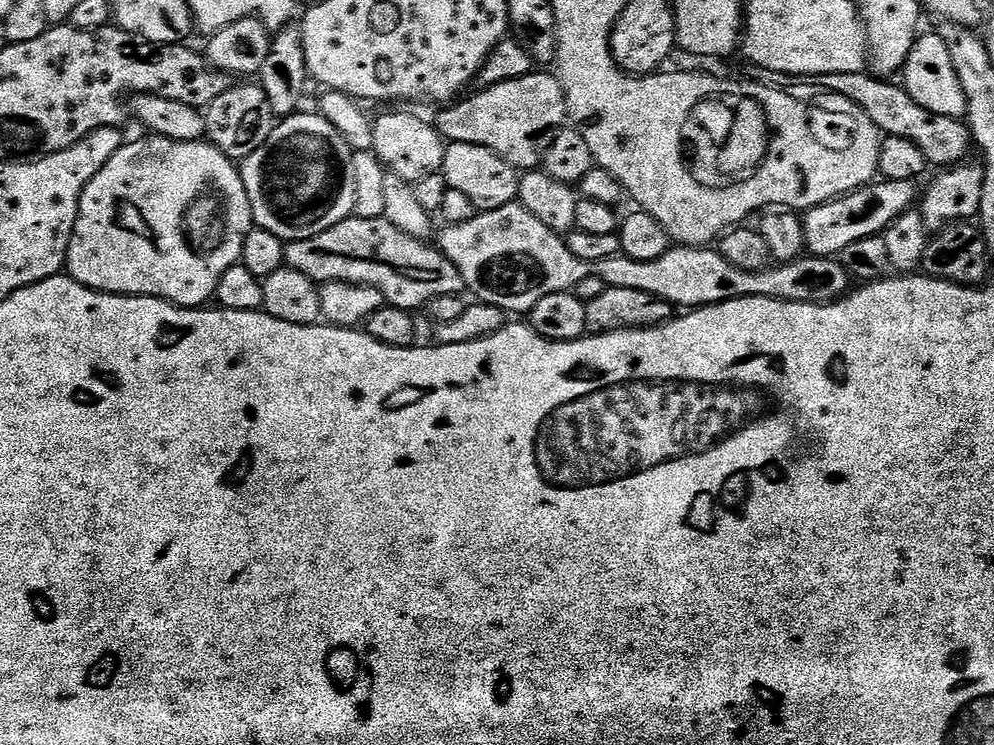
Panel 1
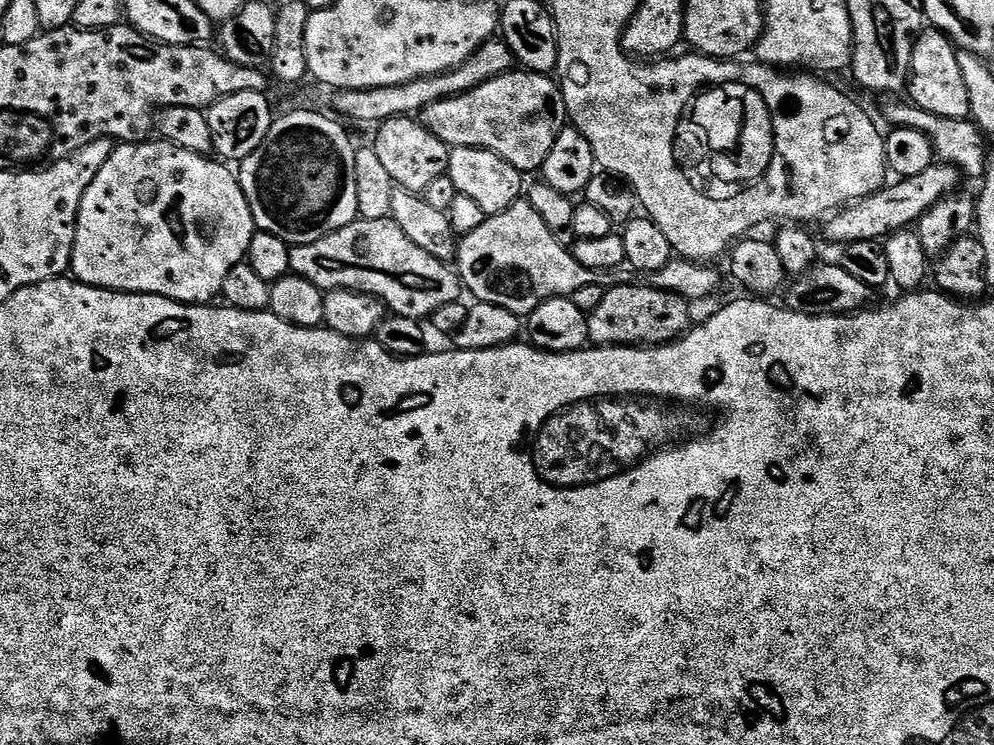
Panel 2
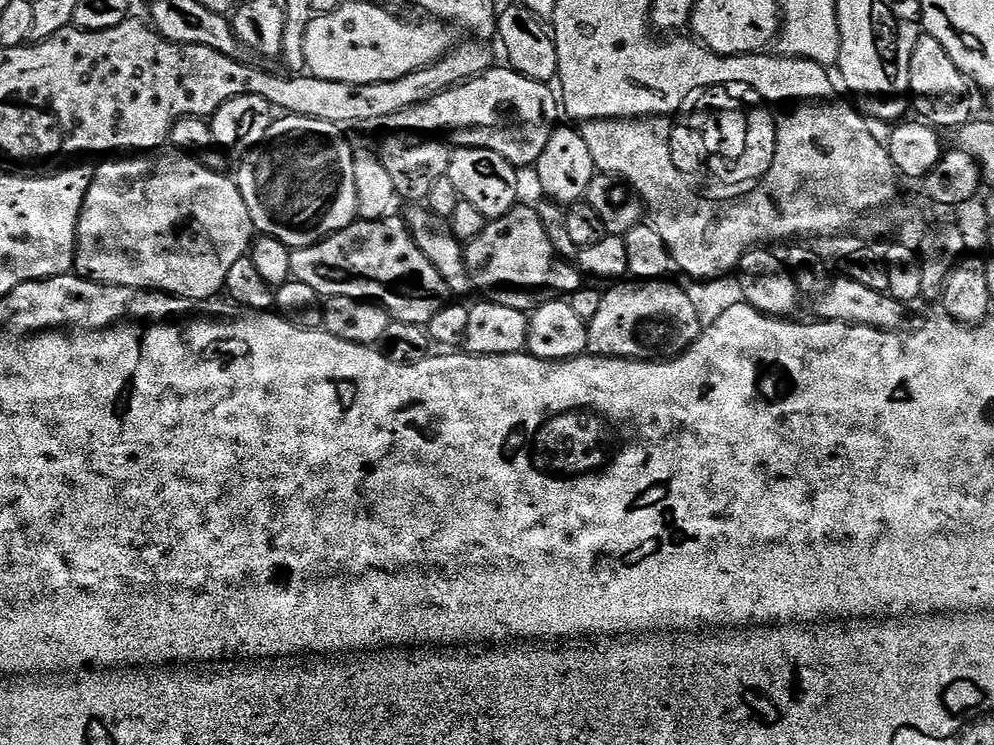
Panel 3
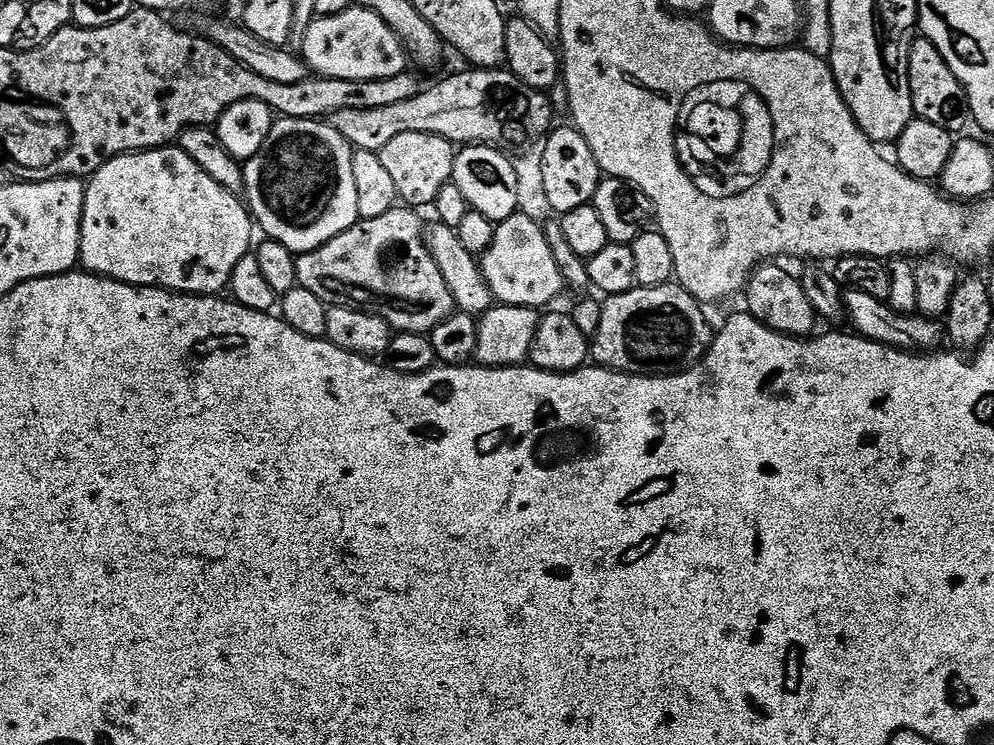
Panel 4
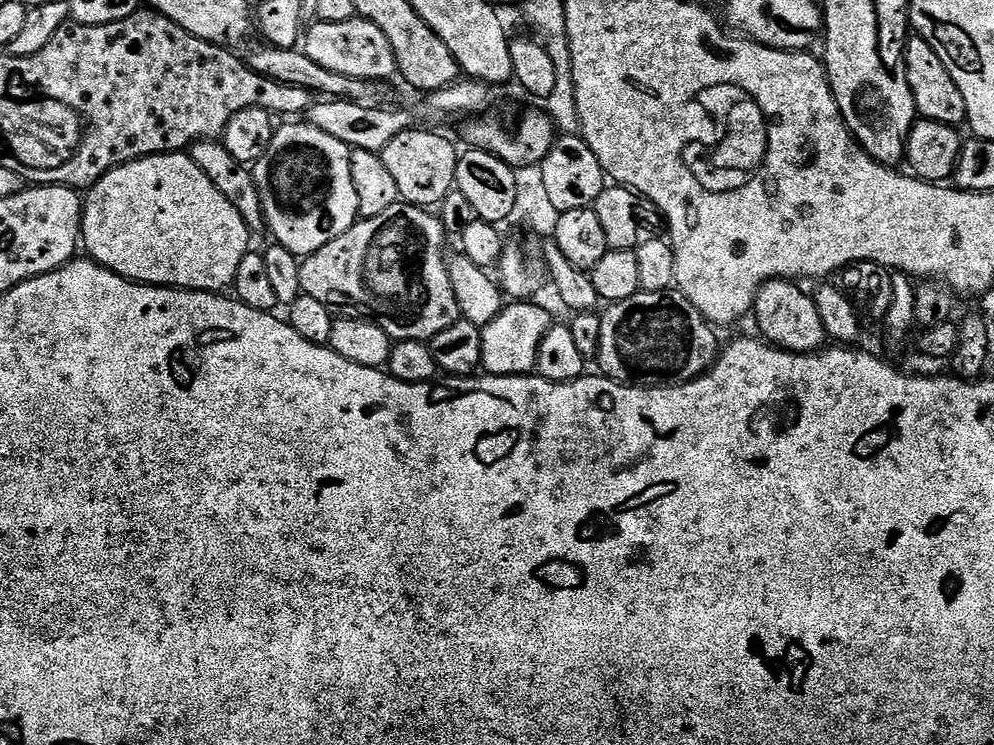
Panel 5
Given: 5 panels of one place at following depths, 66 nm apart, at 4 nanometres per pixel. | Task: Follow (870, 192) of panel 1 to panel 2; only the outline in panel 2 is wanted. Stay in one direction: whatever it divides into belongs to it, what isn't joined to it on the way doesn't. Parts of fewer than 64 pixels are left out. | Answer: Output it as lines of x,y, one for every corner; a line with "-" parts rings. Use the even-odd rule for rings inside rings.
933,162
922,174
905,176
897,179
897,184
889,183
874,194
861,200
853,200
851,204
831,213
823,221
824,236
833,240
836,246
846,244
862,244
865,242
880,242
892,235
911,229
939,200
953,195
962,181
960,169
953,164

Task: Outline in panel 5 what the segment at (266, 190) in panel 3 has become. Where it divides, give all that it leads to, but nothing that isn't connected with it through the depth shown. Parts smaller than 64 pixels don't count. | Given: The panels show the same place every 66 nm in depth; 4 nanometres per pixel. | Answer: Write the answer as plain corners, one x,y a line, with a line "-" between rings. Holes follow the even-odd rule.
284,122
275,129
268,149
251,165
252,177
258,190
258,198
262,202
264,222
267,231
272,231
271,239
290,250
298,258
303,258
322,250
334,238
346,234
356,225
360,216
358,210
358,194
354,191
354,182
350,178
350,154
352,149
347,144
338,142
338,138
330,138
330,134
322,134
307,122

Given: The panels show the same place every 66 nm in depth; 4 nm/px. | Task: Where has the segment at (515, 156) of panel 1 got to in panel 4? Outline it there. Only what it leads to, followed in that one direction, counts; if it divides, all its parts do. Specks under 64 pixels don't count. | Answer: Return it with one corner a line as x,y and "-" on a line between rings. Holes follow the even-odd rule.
473,67
468,71
472,72
456,72
429,88
427,85
406,102
375,110
338,110
332,113
330,123
353,149
379,153
398,134
438,134
456,146
505,146
547,137
554,124
554,109
545,93
526,86
507,70

